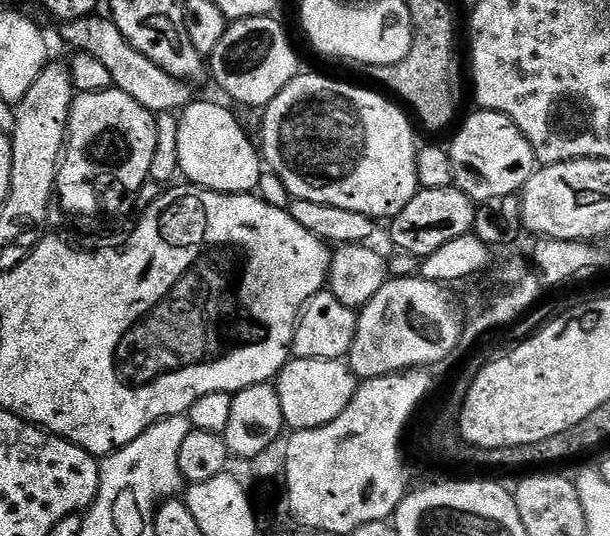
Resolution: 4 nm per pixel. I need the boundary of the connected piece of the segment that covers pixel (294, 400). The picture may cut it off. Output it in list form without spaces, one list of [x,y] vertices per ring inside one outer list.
[[[290,359],[275,384],[283,406],[285,423],[290,429],[327,426],[347,410],[348,404],[356,398],[359,376],[352,367],[349,369],[345,363],[344,359]]]

